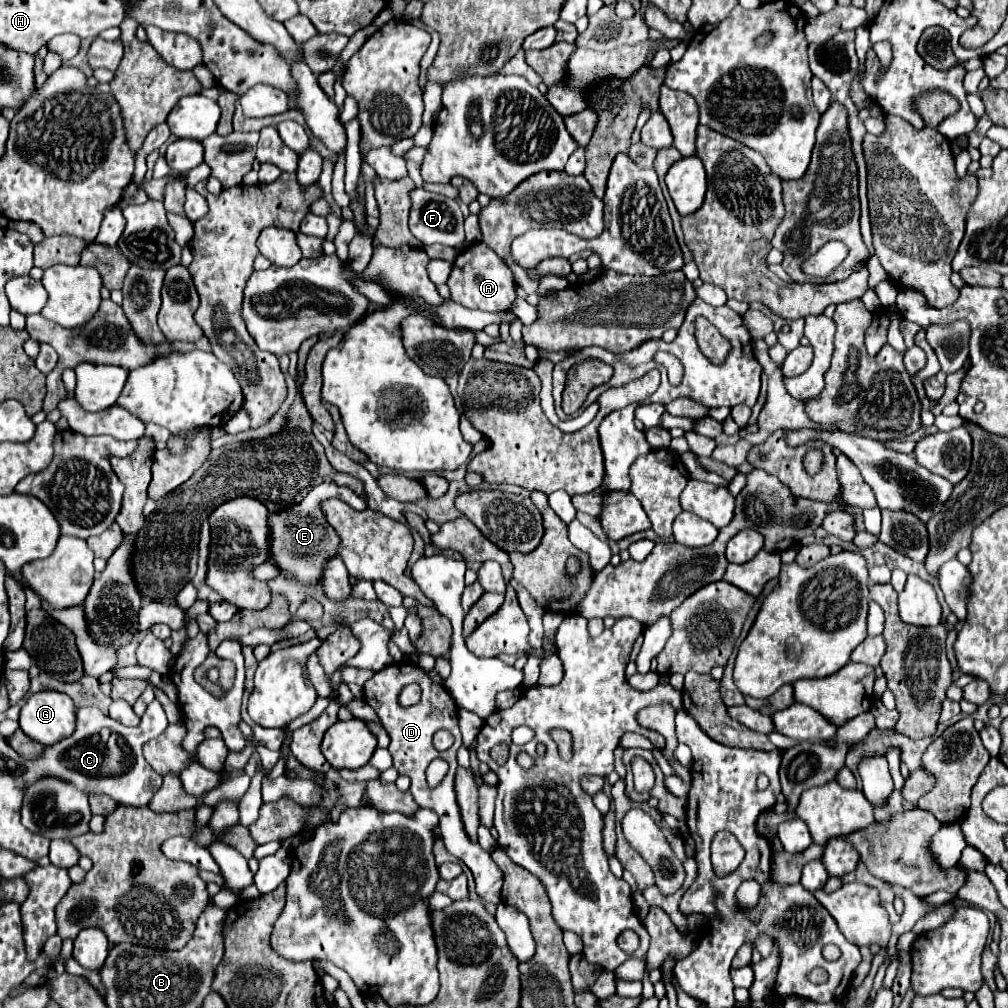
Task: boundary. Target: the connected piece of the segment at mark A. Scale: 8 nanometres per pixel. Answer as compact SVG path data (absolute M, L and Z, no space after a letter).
M475 242L465 246L455 264L453 272L449 274L447 286L451 290L451 300L459 302L465 308L477 308L485 312L499 312L499 310L509 310L511 304L515 302L515 278L513 272L507 268L507 264L483 242Z

